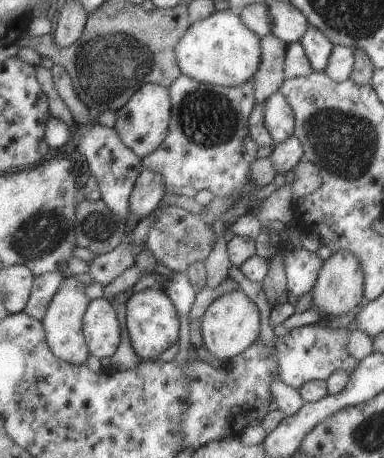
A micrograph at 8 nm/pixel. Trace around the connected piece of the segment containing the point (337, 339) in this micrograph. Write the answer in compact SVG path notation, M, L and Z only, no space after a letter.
M318 322L286 330L275 339L273 345L277 351L279 379L287 386L297 389L299 385L310 380L325 380L335 371L348 371L349 375L359 360L347 352L348 338L347 328L326 328Z

